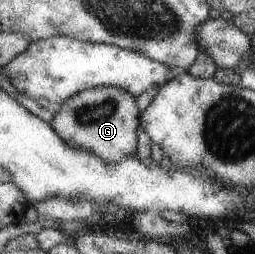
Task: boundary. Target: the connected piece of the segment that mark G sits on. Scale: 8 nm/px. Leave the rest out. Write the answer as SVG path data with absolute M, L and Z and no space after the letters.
M102 86L83 90L59 105L54 118L48 122L56 136L72 148L94 152L102 162L114 164L136 150L136 128L140 125L136 98L122 88Z

